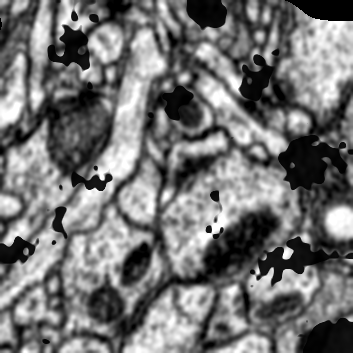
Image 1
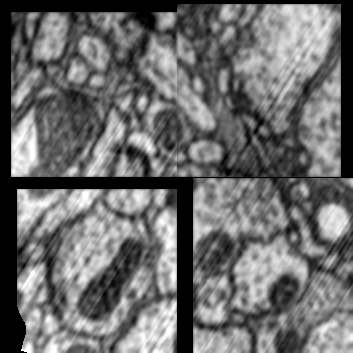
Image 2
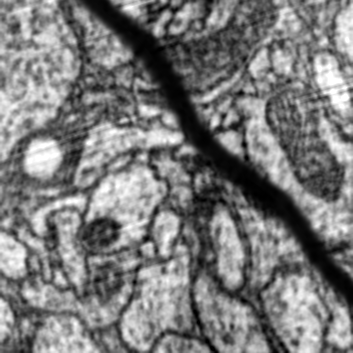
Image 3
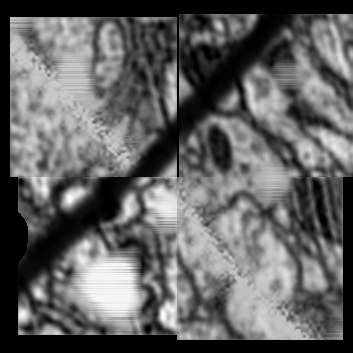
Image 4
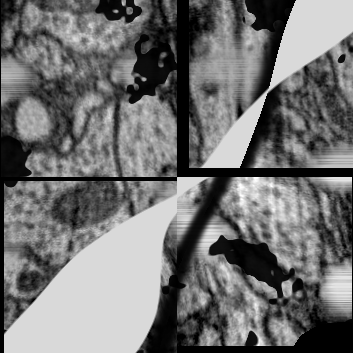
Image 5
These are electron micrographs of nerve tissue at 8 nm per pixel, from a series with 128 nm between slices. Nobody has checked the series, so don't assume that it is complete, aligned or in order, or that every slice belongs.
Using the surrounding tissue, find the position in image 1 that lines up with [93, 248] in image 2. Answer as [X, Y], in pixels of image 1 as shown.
[105, 244]

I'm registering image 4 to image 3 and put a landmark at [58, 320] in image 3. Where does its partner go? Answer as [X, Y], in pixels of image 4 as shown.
[80, 313]

